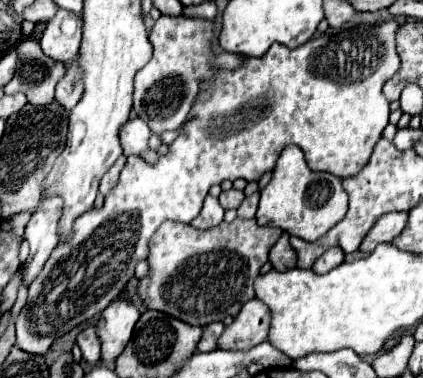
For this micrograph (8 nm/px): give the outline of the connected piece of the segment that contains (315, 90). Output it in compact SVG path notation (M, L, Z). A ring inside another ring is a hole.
M384 21L374 27L360 25L344 29L338 37L328 33L296 49L274 43L264 57L252 57L236 71L222 69L210 85L202 87L202 95L184 123L184 133L170 145L168 155L162 155L156 165L148 165L140 157L128 157L118 185L106 195L104 207L86 211L76 219L74 237L64 247L58 245L52 251L42 273L28 289L28 305L18 315L16 345L22 351L42 355L78 323L100 315L122 293L128 279L134 277L136 265L148 259L148 241L164 221L190 223L200 213L212 185L238 177L258 181L266 171L274 171L284 147L298 145L312 171L328 171L340 179L356 175L368 163L374 145L388 125L390 103L382 93L382 85L400 67L394 47L396 31L396 21Z

